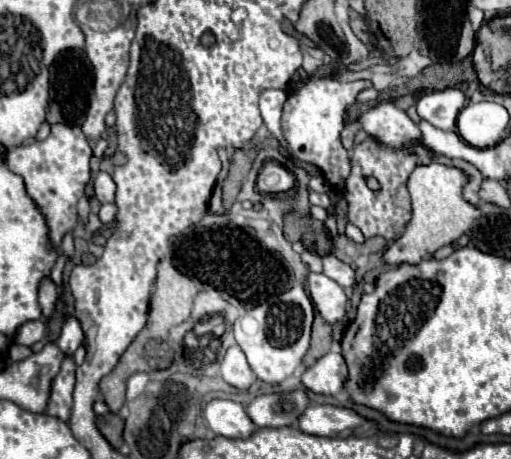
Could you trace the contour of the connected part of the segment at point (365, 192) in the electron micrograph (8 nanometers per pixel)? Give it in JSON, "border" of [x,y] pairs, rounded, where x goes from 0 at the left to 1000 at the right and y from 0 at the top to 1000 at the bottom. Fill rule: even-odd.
{"border":[[[716,301],[712,309],[705,309],[689,327],[689,344],[685,344],[689,370],[673,397],[677,401],[673,431],[681,440],[681,479],[693,492],[701,492],[716,519],[751,514],[755,523],[771,523],[802,484],[802,423],[795,410],[798,383],[810,370],[810,362],[841,357],[841,353],[849,353],[849,340],[826,314],[767,327],[728,301]],[[720,383],[732,383],[744,397],[748,410],[740,418],[716,405]]]}

